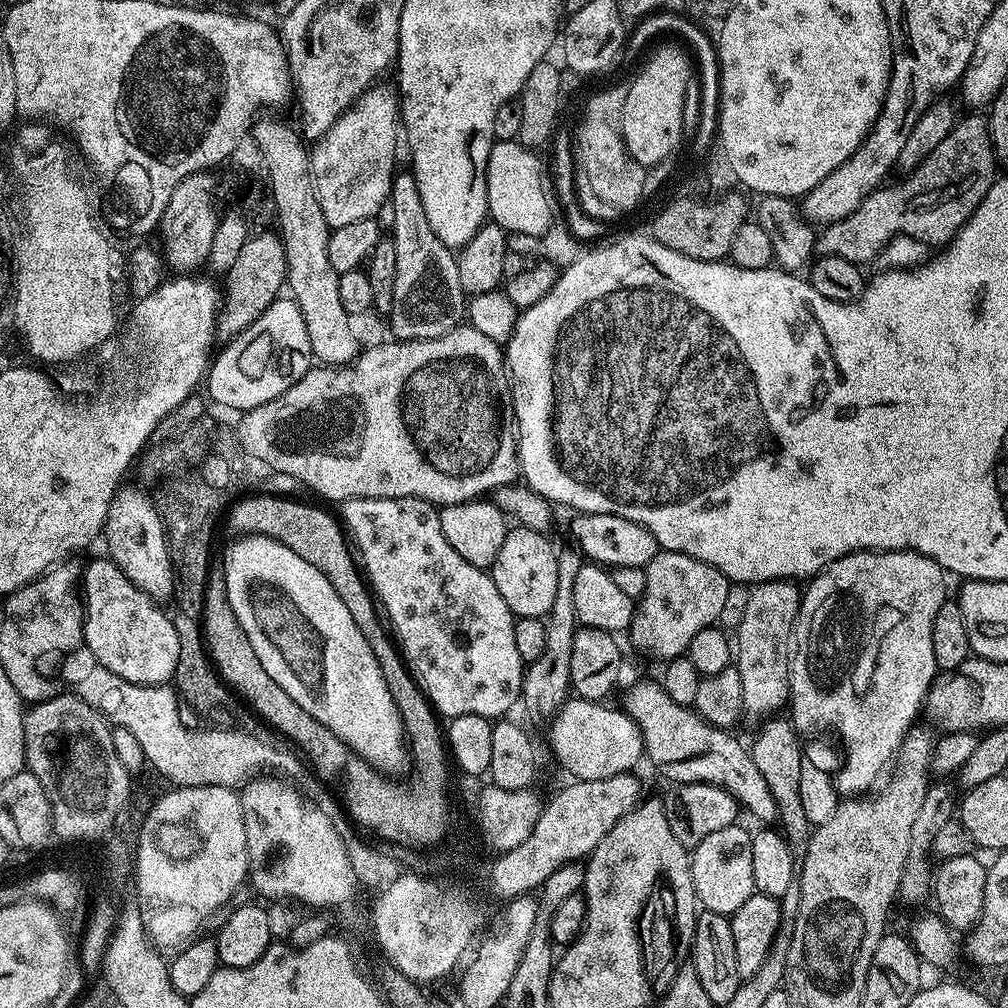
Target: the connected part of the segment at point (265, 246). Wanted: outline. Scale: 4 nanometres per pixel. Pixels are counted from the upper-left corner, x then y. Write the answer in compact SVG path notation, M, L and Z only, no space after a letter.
M275 231L260 232L249 235L248 240L238 250L238 258L234 258L234 266L223 277L222 303L216 313L217 337L227 342L234 339L239 332L244 332L262 313L281 295L288 279L286 266L286 250Z

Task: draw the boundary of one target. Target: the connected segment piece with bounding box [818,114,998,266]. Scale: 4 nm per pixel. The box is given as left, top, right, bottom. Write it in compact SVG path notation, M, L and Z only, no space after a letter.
M968 114L965 118L957 119L956 125L930 150L930 154L916 169L903 177L901 184L893 188L881 186L875 192L871 192L866 199L846 218L827 225L819 233L818 248L827 256L846 258L850 262L861 266L867 265L867 260L875 261L880 255L880 249L897 235L912 236L915 240L921 240L925 246L932 244L947 245L948 241L956 237L956 233L974 214L974 210L982 202L982 198L990 190L993 180L997 179L998 161L996 151L992 148L991 127L980 128L979 115Z

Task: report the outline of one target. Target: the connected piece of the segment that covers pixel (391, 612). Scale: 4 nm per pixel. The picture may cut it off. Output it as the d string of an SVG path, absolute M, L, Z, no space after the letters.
M413 496L410 498L394 498L393 500L345 500L342 508L344 508L344 516L342 515L343 527L350 533L354 544L354 539L356 539L357 545L355 544L355 547L358 552L358 547L360 547L361 553L359 552L359 555L362 557L367 579L370 581L381 607L384 606L394 626L392 630L397 638L403 661L412 677L424 689L424 695L427 696L433 709L444 718L461 716L462 714L478 714L489 718L500 718L511 713L508 711L515 706L516 702L518 704L521 699L526 671L525 664L518 658L518 649L514 642L514 626L517 617L512 615L510 606L506 606L506 598L502 598L502 594L498 594L498 586L494 586L491 575L483 568L470 566L470 562L466 562L466 558L462 558L462 554L458 554L458 550L454 550L454 546L450 546L450 542L446 542L446 534L442 534L439 509L425 500Z

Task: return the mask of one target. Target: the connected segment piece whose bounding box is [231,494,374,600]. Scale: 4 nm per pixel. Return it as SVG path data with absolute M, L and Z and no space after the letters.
M254 494L245 495L239 499L231 509L233 512L231 525L237 533L268 536L271 540L281 540L286 546L290 546L290 550L294 550L294 554L298 554L298 558L306 558L306 562L318 566L318 570L322 570L322 574L326 574L326 578L330 582L330 586L334 586L334 590L340 588L338 598L342 596L344 596L343 600L371 600L374 598L372 592L364 596L365 590L369 588L368 584L360 588L360 583L365 580L365 577L361 576L356 580L356 577L362 572L358 567L357 557L346 539L345 529L337 517L335 520L330 513L323 512L322 509L315 508L312 504L303 504L298 500L299 498L267 494L252 495Z

